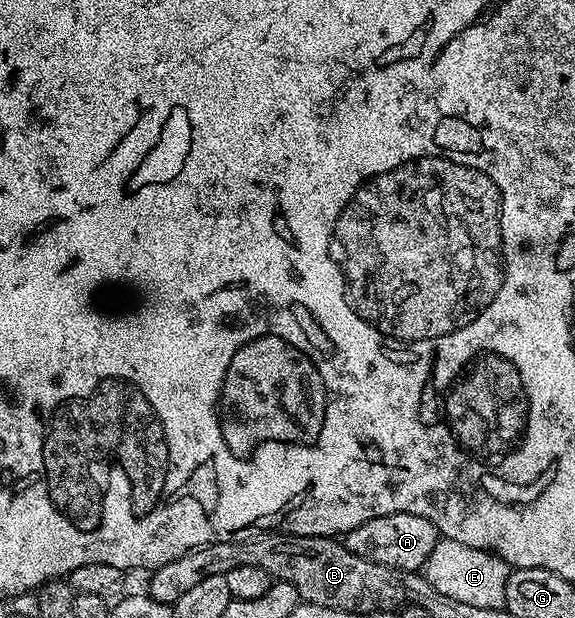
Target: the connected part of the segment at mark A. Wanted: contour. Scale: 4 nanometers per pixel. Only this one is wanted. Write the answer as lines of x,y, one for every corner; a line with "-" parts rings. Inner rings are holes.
391,513
351,529
343,536
343,542
351,553
355,553
355,557
363,557
391,569
420,572
427,557
431,557
431,549
435,549
438,538
437,527
431,525
427,517
415,517
415,513

